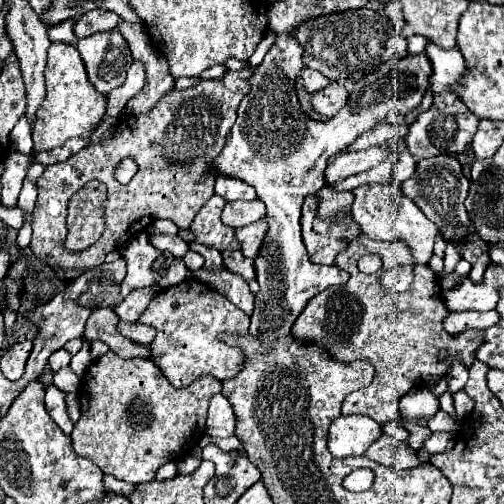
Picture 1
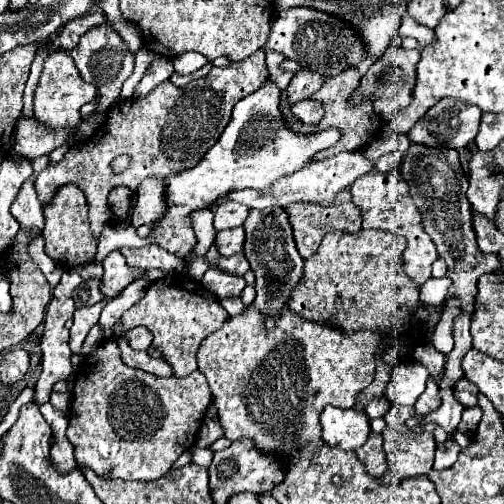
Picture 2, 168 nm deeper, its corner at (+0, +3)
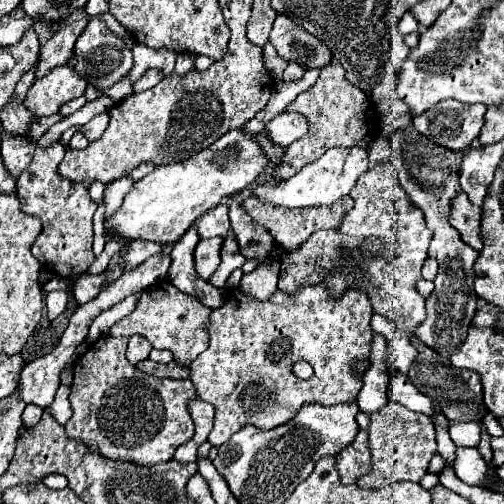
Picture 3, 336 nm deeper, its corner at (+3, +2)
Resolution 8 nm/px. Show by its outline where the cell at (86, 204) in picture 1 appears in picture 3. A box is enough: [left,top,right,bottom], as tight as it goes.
[16,142,98,278]

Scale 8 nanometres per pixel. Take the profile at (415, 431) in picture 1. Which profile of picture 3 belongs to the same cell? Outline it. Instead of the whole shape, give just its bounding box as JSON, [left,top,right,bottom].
[356,404,436,490]

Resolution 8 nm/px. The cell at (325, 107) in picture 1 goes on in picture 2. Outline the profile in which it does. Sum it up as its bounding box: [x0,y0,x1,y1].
[291,99,323,125]

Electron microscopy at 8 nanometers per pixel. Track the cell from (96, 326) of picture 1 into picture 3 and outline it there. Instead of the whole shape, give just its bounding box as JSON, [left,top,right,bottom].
[136,360,188,378]

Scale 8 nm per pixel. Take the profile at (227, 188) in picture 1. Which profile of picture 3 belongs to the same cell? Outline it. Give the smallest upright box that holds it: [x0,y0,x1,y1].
[252,148,368,208]

